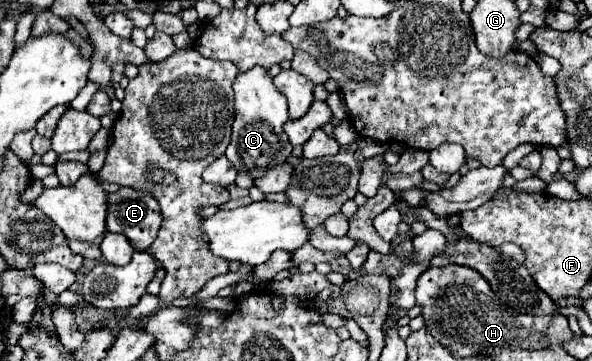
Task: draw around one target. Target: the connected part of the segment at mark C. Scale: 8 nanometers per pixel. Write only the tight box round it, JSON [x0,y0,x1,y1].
[226,66,292,178]

